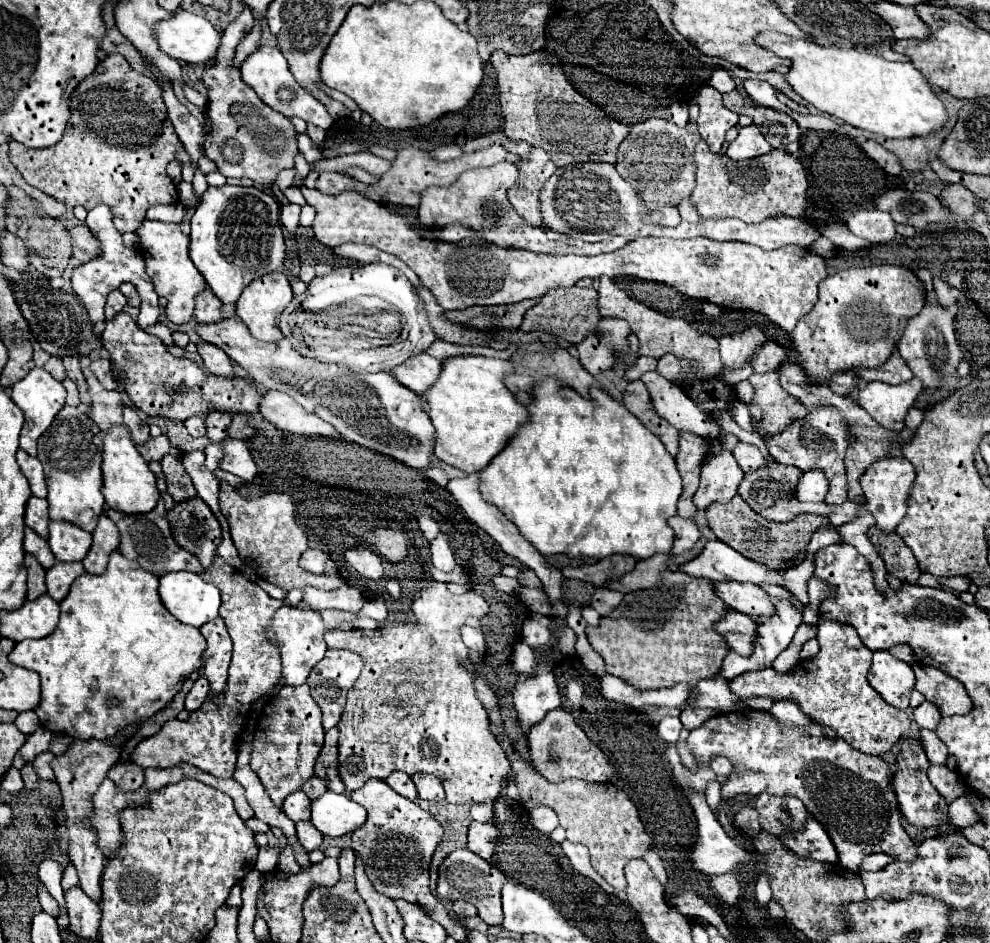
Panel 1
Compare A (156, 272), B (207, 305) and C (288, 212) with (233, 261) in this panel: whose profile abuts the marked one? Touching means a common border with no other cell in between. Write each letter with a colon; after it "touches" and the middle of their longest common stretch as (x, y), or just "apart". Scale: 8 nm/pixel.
A: touches (194, 263)
B: touches (216, 295)
C: touches (281, 221)

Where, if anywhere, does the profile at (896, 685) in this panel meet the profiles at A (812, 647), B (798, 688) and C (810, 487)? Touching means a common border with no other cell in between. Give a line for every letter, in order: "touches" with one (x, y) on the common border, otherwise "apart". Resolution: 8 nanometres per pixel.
A: apart
B: touches (876, 690)
C: apart

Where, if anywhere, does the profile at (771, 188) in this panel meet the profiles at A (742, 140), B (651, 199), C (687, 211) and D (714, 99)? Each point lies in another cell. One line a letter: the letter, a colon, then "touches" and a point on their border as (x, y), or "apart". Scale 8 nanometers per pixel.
A: touches (746, 159)
B: touches (695, 167)
C: touches (695, 207)
D: touches (709, 147)

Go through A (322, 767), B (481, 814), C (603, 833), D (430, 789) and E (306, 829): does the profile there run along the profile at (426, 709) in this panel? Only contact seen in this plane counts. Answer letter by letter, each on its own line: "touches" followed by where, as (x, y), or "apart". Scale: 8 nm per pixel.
A: touches (338, 760)
B: touches (484, 802)
C: touches (488, 725)
D: touches (436, 777)
E: apart

